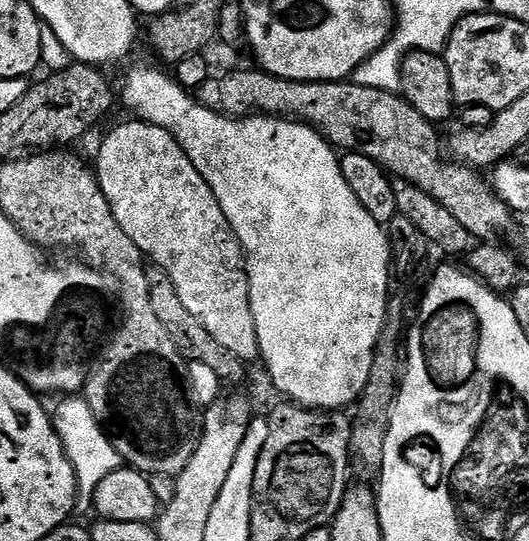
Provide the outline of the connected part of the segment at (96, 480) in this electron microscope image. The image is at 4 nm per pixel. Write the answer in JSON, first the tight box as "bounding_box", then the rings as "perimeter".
{"bounding_box":[53,397,123,516],"perimeter":[[[82,397],[63,398],[56,409],[53,408],[53,425],[59,438],[62,439],[63,449],[67,451],[67,457],[74,467],[77,483],[77,516],[92,513],[95,506],[96,491],[99,483],[113,471],[123,468],[123,457],[114,450],[109,437],[101,428],[87,401]]]}

